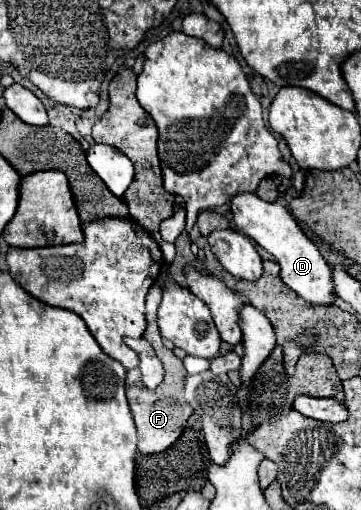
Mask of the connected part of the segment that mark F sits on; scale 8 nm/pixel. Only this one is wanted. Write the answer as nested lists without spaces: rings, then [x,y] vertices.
[[[155,283],[147,293],[147,329],[145,329],[143,337],[151,341],[156,355],[161,359],[165,367],[165,379],[155,391],[149,391],[149,389],[145,389],[145,385],[141,381],[141,373],[127,373],[127,399],[129,399],[129,407],[131,407],[131,413],[133,413],[133,419],[137,425],[137,433],[139,433],[139,451],[145,455],[165,451],[183,433],[185,423],[193,411],[191,405],[185,401],[185,393],[183,393],[183,381],[187,377],[187,371],[185,371],[181,359],[172,350],[165,347],[161,341],[161,333],[157,327],[159,303],[161,303],[161,287]]]

